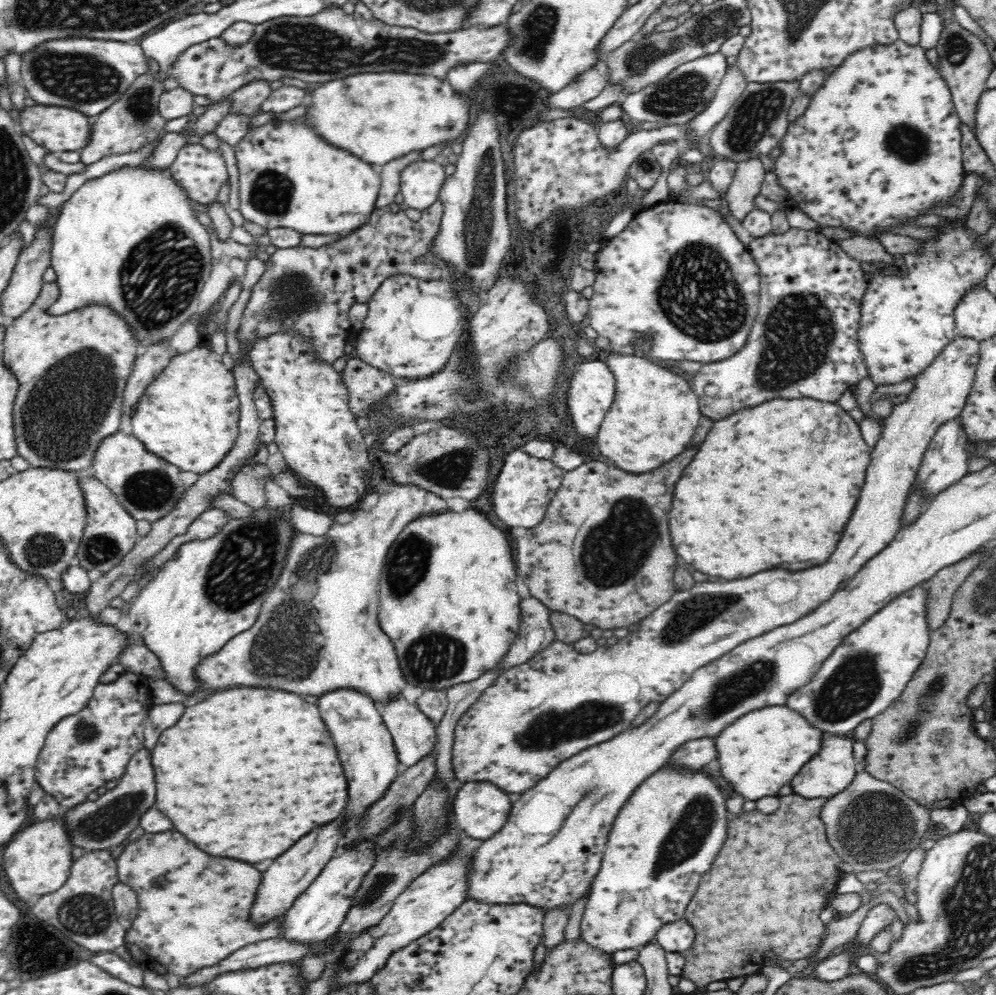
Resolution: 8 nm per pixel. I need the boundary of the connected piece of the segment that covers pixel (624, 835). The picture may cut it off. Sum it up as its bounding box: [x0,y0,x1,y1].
[581,763,729,954]

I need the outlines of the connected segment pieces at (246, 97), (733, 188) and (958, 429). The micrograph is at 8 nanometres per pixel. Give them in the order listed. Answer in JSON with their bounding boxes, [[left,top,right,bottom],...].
[[231,79,272,117],[722,158,768,223],[915,416,969,496]]

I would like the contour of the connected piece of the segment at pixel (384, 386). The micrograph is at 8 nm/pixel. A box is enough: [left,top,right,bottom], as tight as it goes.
[343,356,396,432]

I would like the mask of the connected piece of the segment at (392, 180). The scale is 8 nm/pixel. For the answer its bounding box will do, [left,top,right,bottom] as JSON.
[374,152,422,211]

